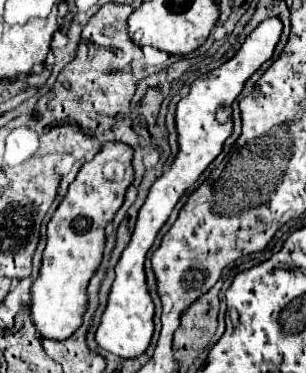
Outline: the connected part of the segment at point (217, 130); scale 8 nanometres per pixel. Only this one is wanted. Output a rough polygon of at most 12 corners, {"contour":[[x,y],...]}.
{"contour":[[280,17],[202,75],[176,107],[180,153],[152,187],[96,343],[140,357],[154,333],[148,249],[222,153],[232,103],[272,59]]}

